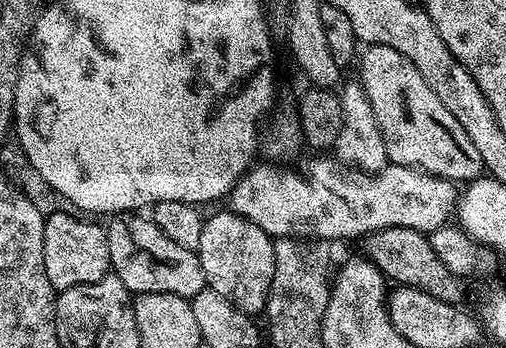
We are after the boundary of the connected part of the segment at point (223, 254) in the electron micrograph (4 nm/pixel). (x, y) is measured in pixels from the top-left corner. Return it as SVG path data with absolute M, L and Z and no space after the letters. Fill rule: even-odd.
M221 209L217 215L208 215L204 220L202 241L200 242L200 264L204 274L207 290L218 293L218 297L226 297L230 305L244 311L249 317L256 317L265 310L268 296L271 293L271 278L274 277L274 245L273 236L267 235L258 225L246 221L246 217L235 215L233 211Z

